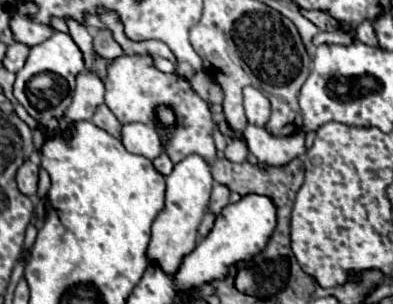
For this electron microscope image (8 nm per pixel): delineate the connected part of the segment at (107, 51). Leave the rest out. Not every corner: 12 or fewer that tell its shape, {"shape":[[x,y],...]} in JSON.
{"shape":[[110,30],[94,36],[94,50],[104,58],[124,54]]}

